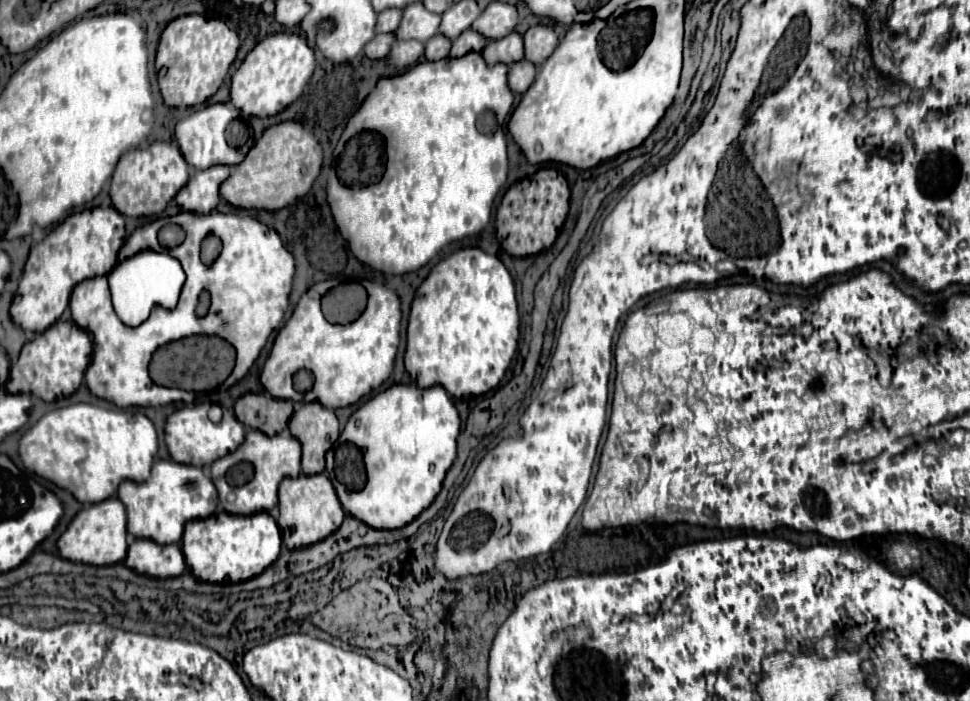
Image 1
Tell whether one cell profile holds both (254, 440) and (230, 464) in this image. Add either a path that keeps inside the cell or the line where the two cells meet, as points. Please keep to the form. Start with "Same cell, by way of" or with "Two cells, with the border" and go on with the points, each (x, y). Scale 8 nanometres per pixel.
Same cell, by way of (249, 454)

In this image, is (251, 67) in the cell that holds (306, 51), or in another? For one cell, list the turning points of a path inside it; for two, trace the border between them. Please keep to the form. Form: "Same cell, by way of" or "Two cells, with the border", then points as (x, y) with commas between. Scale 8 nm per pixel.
Same cell, by way of (303, 67), (285, 66), (269, 78)

